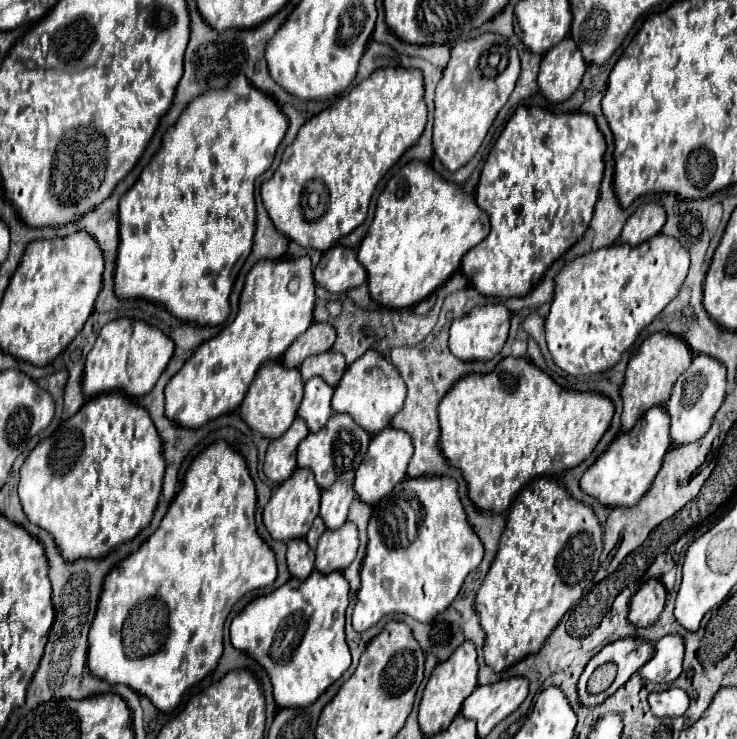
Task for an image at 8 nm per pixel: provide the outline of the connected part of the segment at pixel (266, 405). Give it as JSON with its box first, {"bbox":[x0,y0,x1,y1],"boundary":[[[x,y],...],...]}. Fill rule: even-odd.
{"bbox":[239,362,303,438],"boundary":[[[267,362],[263,364],[253,382],[249,384],[245,398],[239,406],[239,416],[247,422],[247,426],[265,438],[281,436],[291,422],[297,418],[297,408],[303,396],[303,378],[297,368],[285,368],[281,362]]]}

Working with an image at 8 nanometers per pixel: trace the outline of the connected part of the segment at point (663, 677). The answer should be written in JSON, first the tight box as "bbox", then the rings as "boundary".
{"bbox":[639,634,685,682],"boundary":[[[679,634],[663,636],[653,648],[653,656],[639,668],[641,678],[647,682],[673,682],[681,674],[683,652],[685,646]]]}

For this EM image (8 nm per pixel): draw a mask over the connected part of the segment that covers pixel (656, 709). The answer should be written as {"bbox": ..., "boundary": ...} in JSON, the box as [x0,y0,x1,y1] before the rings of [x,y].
{"bbox":[649,688,689,718],"boundary":[[[669,688],[663,692],[651,692],[649,704],[651,704],[651,712],[655,716],[675,718],[675,716],[683,716],[685,710],[689,708],[689,696],[681,688]]]}

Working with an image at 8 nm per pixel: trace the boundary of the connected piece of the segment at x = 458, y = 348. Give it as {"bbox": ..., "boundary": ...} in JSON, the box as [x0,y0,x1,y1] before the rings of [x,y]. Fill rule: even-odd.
{"bbox":[449,306,511,362],"boundary":[[[477,306],[473,308],[467,316],[453,320],[451,324],[451,336],[449,336],[449,350],[455,358],[463,362],[473,362],[473,360],[491,360],[495,354],[501,352],[507,334],[509,334],[509,320],[511,314],[505,306]]]}

